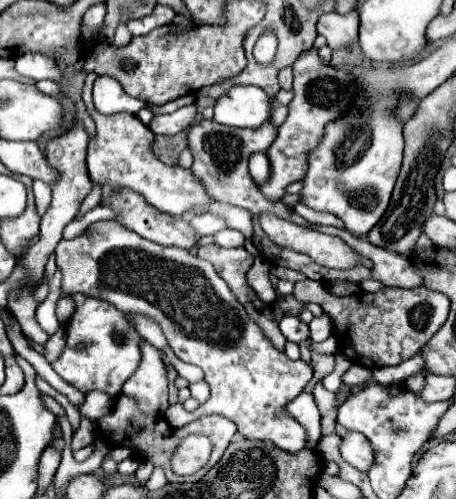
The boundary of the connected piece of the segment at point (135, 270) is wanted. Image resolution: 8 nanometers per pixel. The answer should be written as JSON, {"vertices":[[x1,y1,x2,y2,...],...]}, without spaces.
{"vertices":[[97,221,91,227,87,227,83,235,75,239,61,239,55,247,55,257,57,257,57,269,63,273,61,295,81,293,87,297,113,303,123,313,147,313,149,317,155,317,175,355,181,361,193,363,203,369,205,381,211,387,211,397,190,413,180,403,170,405,165,411,165,419,171,427,183,427,205,415,223,415,237,425,237,431,245,439,273,441,279,449,291,453,297,453,307,445,305,429,283,409,311,381,313,377,311,363,305,363,303,359,293,361,283,351,279,351,265,337,259,325,245,313,243,305,235,301,235,295,231,293,227,283,215,273,209,261,199,259,189,249,165,247,147,241,117,221]]}

